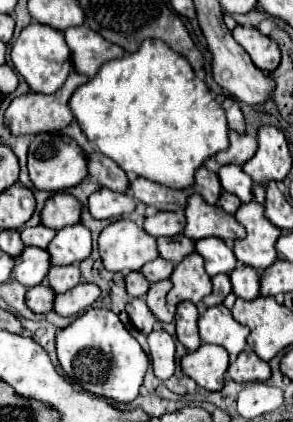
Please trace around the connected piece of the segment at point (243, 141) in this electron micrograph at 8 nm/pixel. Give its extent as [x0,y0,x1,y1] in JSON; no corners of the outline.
[216,131,256,167]

